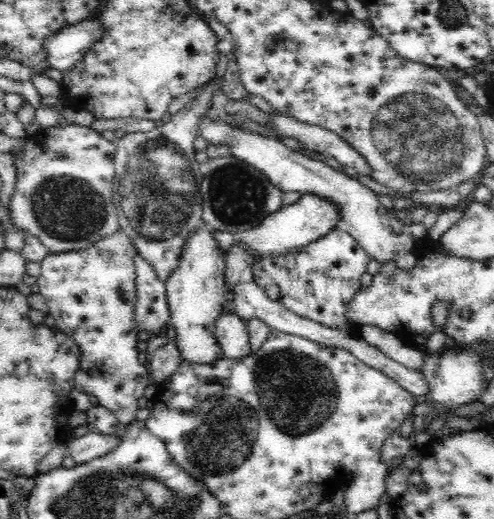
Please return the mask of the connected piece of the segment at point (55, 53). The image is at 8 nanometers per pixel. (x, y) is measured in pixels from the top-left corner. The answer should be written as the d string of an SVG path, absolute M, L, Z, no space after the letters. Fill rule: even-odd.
M92 19L57 30L44 42L44 52L48 56L51 70L67 72L75 66L85 52L97 40L101 40L101 27Z

